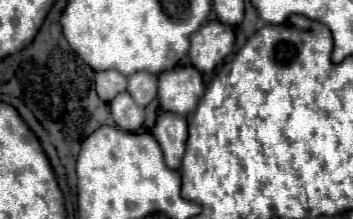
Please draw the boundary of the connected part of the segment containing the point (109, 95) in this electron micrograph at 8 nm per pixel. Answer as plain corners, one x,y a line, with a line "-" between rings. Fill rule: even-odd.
102,71
96,73
96,91
102,101
112,101
118,93
126,91
126,77
118,71

